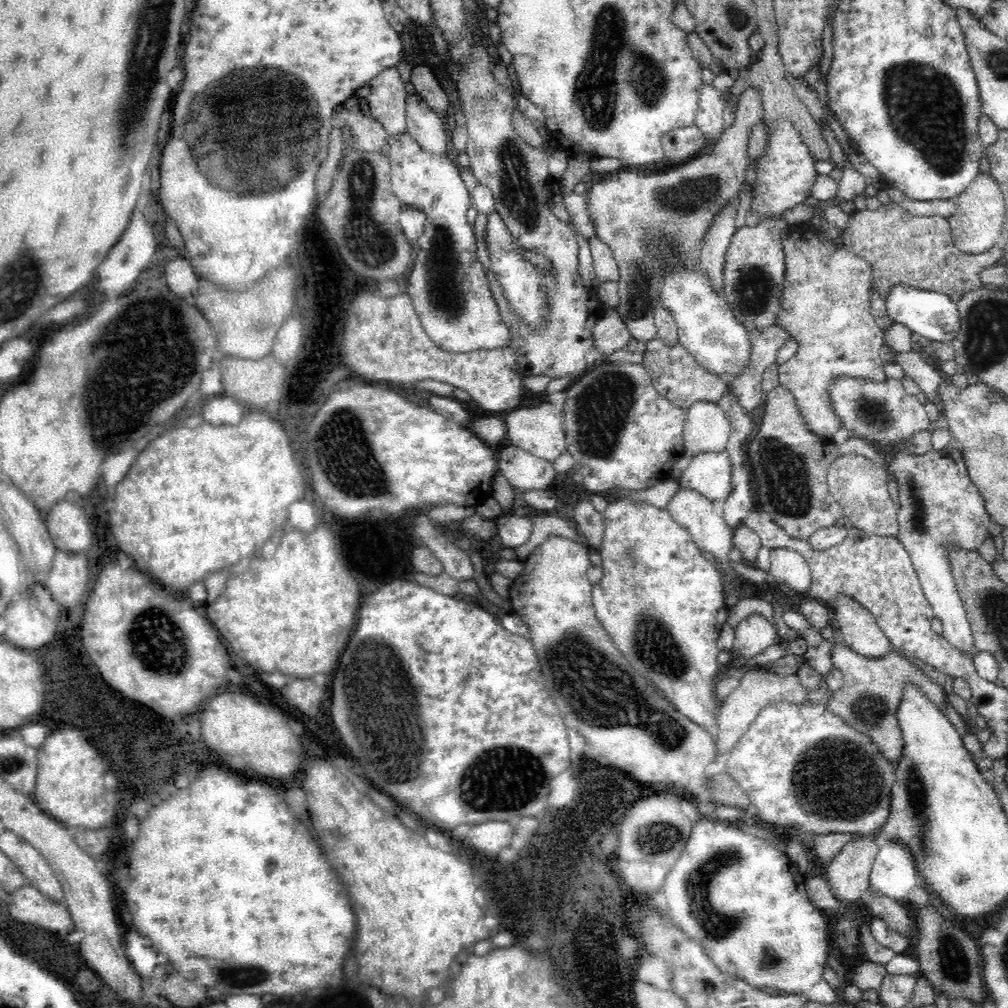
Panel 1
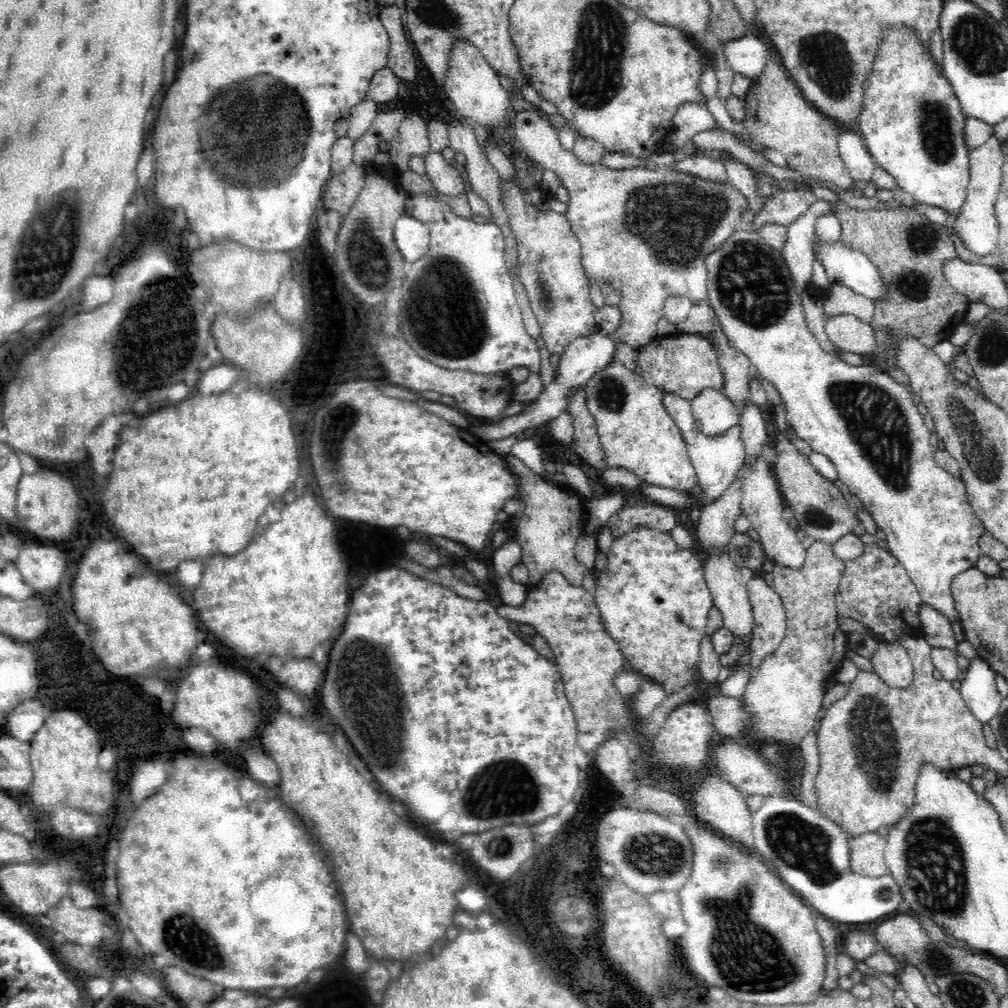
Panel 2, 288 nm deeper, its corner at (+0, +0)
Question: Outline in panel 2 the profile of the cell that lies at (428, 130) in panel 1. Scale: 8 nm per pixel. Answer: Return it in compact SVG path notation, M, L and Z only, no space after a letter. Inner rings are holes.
M432 152L426 158L426 174L430 176L432 186L442 196L458 196L466 192L466 184L458 172L458 166L452 162L448 164L442 156L442 152Z

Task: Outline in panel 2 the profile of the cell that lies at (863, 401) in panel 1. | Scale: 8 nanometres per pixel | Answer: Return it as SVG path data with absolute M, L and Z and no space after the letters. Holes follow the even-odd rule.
M740 228L736 230L716 252L708 254L706 258L706 268L708 268L708 300L710 300L710 306L716 314L716 320L720 322L724 334L728 336L730 340L730 346L734 346L740 354L744 354L746 358L752 360L752 364L756 366L758 370L758 376L764 380L768 380L774 390L778 390L780 398L782 398L782 406L786 410L786 422L790 426L790 430L796 434L796 438L804 440L814 452L820 452L824 456L828 456L834 464L836 464L836 470L838 470L838 480L844 482L846 488L850 488L850 494L856 496L864 508L868 510L868 514L874 518L876 526L880 530L886 532L886 544L890 548L890 554L896 556L900 560L900 564L908 570L908 576L912 578L912 582L916 584L922 600L926 606L932 606L936 612L944 614L950 622L958 620L960 614L956 610L956 602L954 602L954 596L952 596L952 582L958 574L962 574L964 570L968 568L974 568L978 558L982 556L982 550L980 550L980 536L986 532L986 526L984 522L976 516L976 512L972 510L970 502L968 502L968 488L966 488L966 482L962 482L960 478L952 476L948 470L944 470L938 462L936 462L936 448L930 446L930 430L926 428L926 416L922 416L918 412L918 406L914 404L914 394L910 392L908 386L904 384L896 384L896 380L888 374L888 372L880 372L880 368L874 368L870 364L866 366L850 366L846 364L842 358L838 356L830 356L826 354L820 344L816 342L814 334L808 330L808 322L806 322L806 316L804 316L804 308L802 308L802 298L800 298L800 288L796 286L794 278L792 278L792 272L786 264L786 258L782 256L780 250L774 250L772 246L768 246L760 234L756 230L746 230L746 228Z

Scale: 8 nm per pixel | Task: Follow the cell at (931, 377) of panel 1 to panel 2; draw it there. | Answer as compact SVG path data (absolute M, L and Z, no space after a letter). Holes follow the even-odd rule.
M840 314L834 318L824 316L824 320L824 332L828 334L830 342L840 342L840 348L844 352L868 356L876 350L876 334L872 324L864 324L852 314Z

